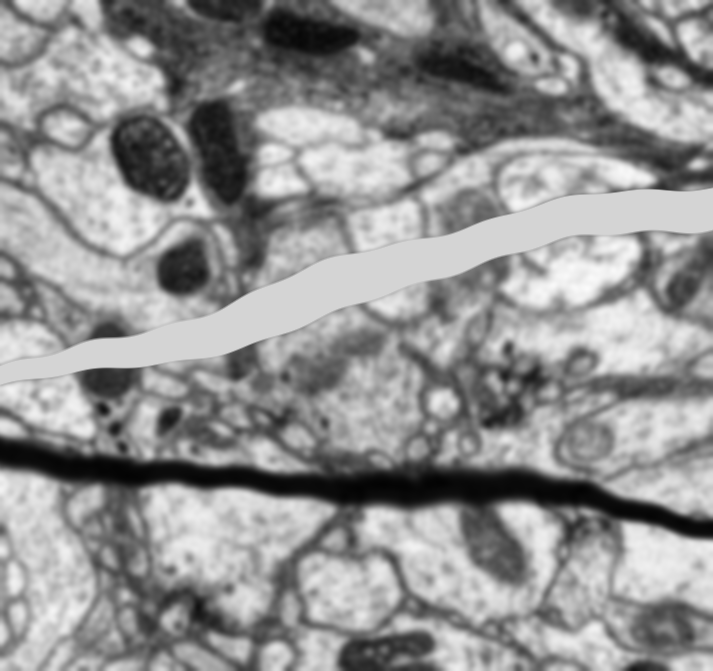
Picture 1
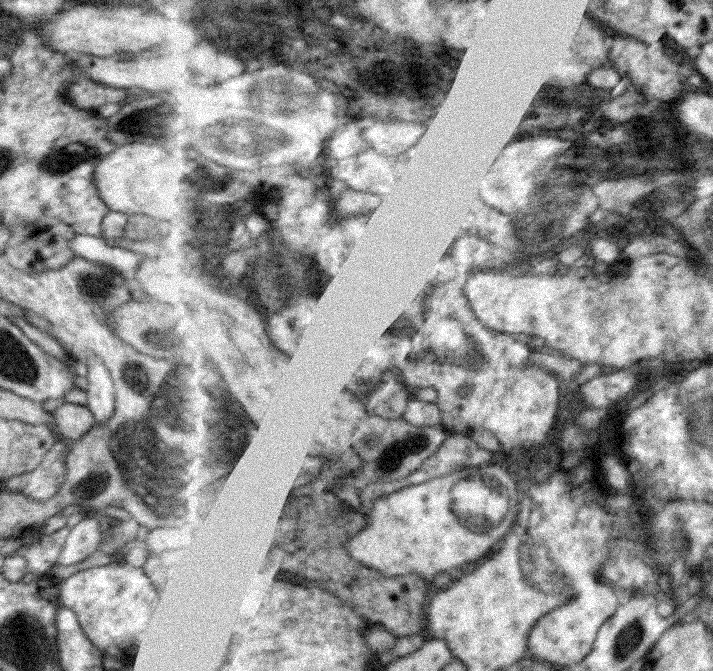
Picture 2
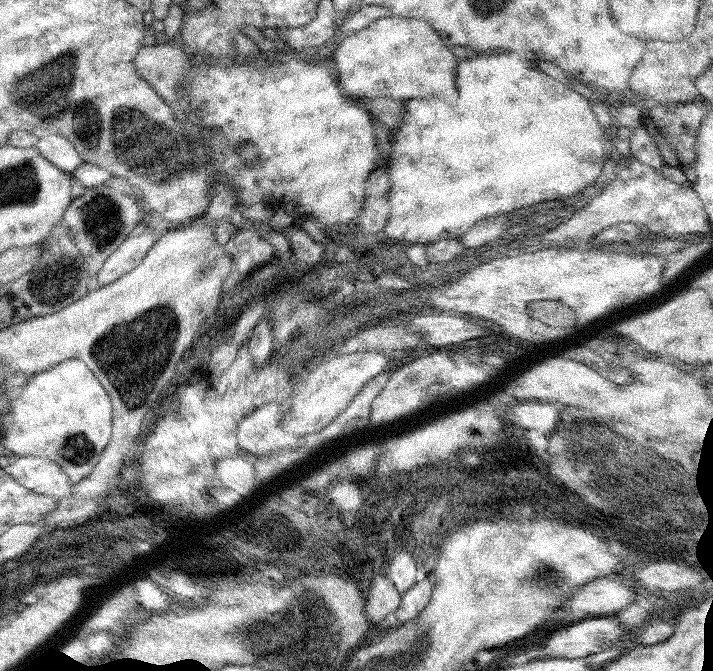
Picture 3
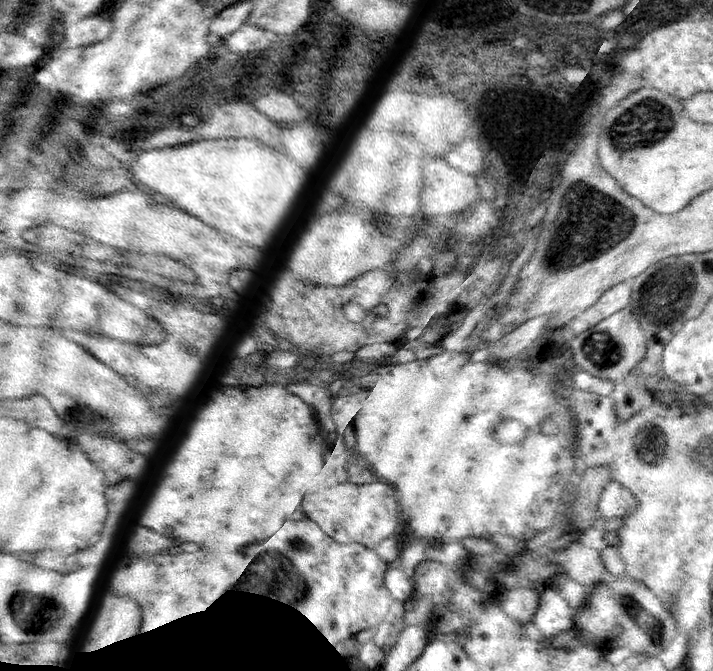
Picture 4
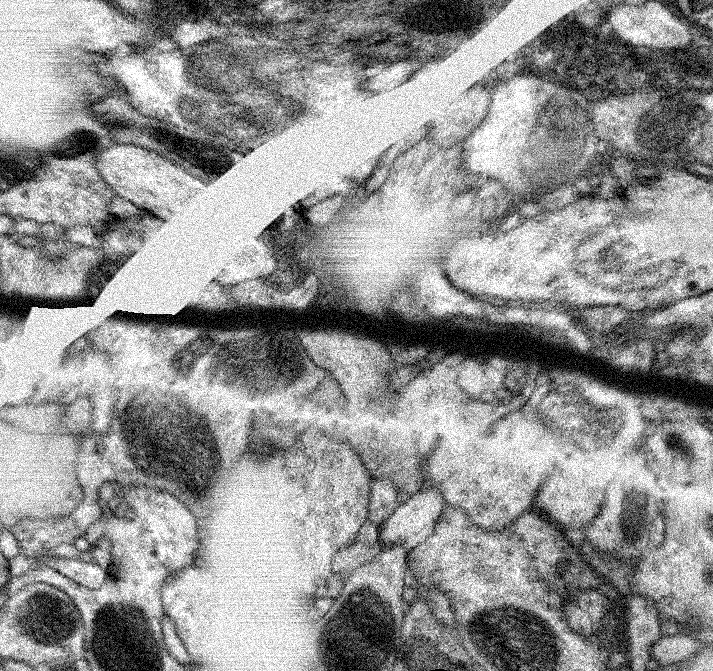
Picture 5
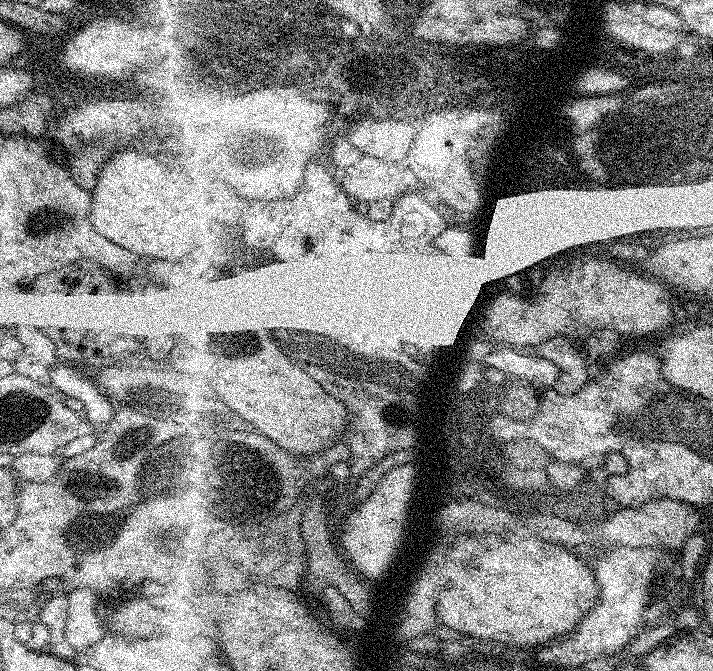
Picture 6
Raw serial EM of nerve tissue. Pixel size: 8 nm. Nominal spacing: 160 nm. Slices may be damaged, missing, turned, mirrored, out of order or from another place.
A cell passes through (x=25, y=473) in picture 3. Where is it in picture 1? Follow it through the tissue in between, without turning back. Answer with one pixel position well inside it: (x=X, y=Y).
(x=65, y=128)

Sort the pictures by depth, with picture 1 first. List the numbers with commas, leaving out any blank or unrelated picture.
1, 4, 3, 6, 2, 5

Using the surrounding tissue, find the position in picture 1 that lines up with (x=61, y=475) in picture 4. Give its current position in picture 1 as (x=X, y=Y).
(x=660, y=546)

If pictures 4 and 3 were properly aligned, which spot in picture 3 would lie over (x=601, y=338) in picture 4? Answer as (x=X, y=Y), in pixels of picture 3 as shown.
(x=119, y=223)

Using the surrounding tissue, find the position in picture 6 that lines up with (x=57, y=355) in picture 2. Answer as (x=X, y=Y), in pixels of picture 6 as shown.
(x=62, y=413)

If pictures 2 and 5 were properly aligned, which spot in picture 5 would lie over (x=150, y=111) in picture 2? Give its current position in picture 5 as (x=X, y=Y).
(x=110, y=108)

